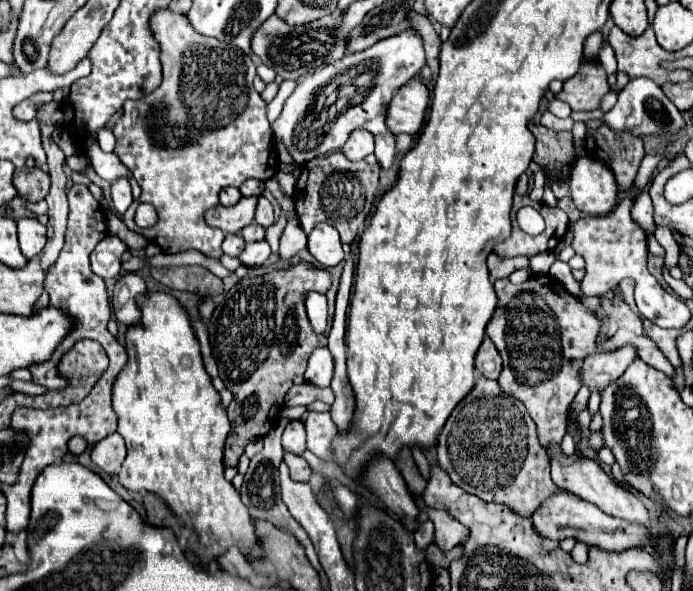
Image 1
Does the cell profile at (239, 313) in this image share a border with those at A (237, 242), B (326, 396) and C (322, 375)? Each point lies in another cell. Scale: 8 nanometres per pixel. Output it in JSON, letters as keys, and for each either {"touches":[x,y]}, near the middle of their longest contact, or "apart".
{"A":"apart","B":{"touches":[286,394]},"C":{"touches":[310,356]}}

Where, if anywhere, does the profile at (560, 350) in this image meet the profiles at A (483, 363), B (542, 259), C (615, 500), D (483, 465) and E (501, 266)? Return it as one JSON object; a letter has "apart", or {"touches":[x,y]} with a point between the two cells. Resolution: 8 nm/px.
{"A":{"touches":[498,353]},"B":{"touches":[539,274]},"C":{"touches":[551,452]},"D":{"touches":[529,416]},"E":{"touches":[501,278]}}

